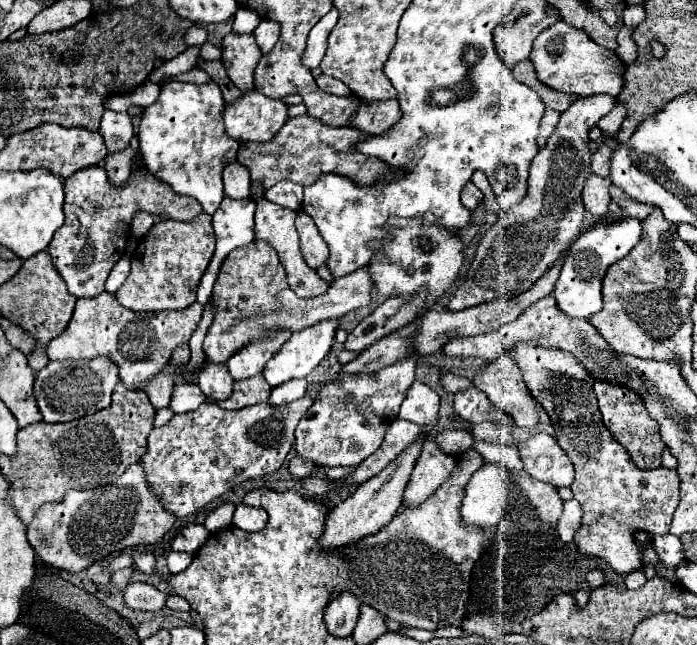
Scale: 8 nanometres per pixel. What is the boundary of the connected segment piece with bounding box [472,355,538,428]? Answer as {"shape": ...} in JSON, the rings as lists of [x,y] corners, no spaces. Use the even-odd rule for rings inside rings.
{"shape":[[[507,355],[484,367],[472,382],[482,392],[486,392],[488,400],[496,408],[508,412],[516,426],[532,428],[532,424],[538,422],[536,402],[528,394],[522,372]]]}

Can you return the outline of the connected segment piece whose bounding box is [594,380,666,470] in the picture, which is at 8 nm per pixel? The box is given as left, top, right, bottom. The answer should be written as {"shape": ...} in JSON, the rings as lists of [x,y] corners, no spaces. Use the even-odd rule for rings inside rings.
{"shape":[[[596,380],[594,392],[596,392],[596,398],[598,398],[598,408],[602,412],[604,426],[628,450],[628,454],[632,456],[632,460],[642,470],[660,468],[660,464],[662,464],[660,462],[660,454],[662,454],[662,450],[666,450],[666,444],[662,442],[660,430],[658,430],[658,422],[646,410],[644,400],[634,390],[630,390],[626,386],[620,386],[620,384],[606,382],[606,380]],[[638,402],[640,402],[640,406],[634,406]]]}

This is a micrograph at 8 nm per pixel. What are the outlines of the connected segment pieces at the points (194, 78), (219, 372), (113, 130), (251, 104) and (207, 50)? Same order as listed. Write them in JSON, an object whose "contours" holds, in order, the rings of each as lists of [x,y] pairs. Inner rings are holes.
{"contours":[[[[194,68],[194,70],[190,70],[190,72],[184,72],[184,74],[178,74],[178,76],[173,77],[172,81],[182,81],[182,82],[194,82],[194,84],[204,84],[204,82],[208,82],[210,80],[210,76],[204,72],[204,70],[200,70],[200,68]]],[[[208,364],[204,374],[198,376],[198,386],[206,394],[208,400],[222,402],[232,394],[234,380],[232,380],[226,364]]],[[[104,110],[102,122],[100,122],[100,134],[106,140],[108,152],[124,148],[124,144],[130,144],[134,136],[134,126],[132,126],[130,116],[126,112]]],[[[248,92],[226,106],[224,122],[228,136],[240,142],[268,142],[288,122],[288,106],[282,100],[266,98],[260,92]]],[[[204,42],[204,44],[200,46],[200,58],[202,58],[204,62],[220,60],[220,58],[222,58],[222,50],[220,50],[220,48],[216,48],[216,46],[214,46],[214,44],[210,44],[210,42]]]]}

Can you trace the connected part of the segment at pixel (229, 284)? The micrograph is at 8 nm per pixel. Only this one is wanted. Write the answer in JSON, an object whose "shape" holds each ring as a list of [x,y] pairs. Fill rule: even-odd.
{"shape":[[[254,240],[248,246],[232,250],[220,268],[210,298],[214,306],[214,320],[204,340],[206,358],[208,362],[226,362],[240,348],[262,340],[264,336],[276,336],[282,330],[294,334],[322,320],[340,318],[346,312],[370,304],[370,290],[372,278],[364,266],[348,276],[336,278],[324,296],[306,300],[298,298],[286,282],[286,272],[278,262],[276,252],[266,242]]]}

